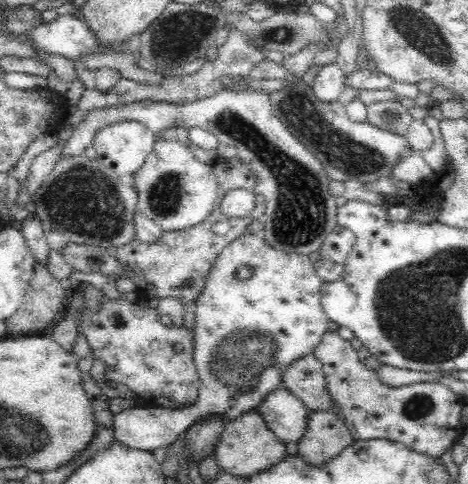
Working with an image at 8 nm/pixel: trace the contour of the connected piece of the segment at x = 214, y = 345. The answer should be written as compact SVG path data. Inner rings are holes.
M245 232L218 255L207 274L197 299L194 324L195 351L193 357L200 375L197 401L190 408L171 409L163 406L129 407L114 415L114 439L127 447L153 451L173 443L179 433L187 430L195 419L218 415L226 421L239 417L249 409L257 409L261 399L282 385L279 373L295 359L311 354L327 333L329 318L319 303L322 279L315 273L307 254L287 253L275 249L262 235ZM249 265L253 269L247 280L237 280L235 269Z

